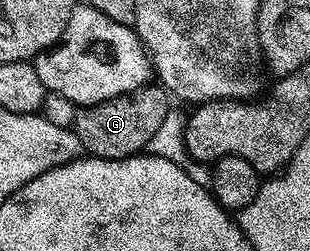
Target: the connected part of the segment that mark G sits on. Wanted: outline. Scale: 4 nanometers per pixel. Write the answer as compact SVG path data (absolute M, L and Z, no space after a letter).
M147 85L135 91L112 97L108 101L78 107L73 131L80 137L82 150L96 159L126 159L145 152L155 142L164 125L164 117L172 109L172 99L165 87Z

